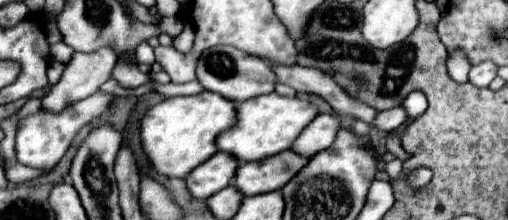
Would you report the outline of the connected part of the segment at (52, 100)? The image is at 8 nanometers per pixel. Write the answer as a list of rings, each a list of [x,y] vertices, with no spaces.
[[[103,48],[93,54],[79,54],[77,52],[73,56],[73,60],[67,64],[61,80],[57,84],[53,84],[49,94],[41,100],[41,110],[59,114],[59,110],[65,110],[67,106],[71,106],[71,102],[79,102],[79,100],[95,94],[101,88],[101,84],[111,78],[111,70],[115,68],[115,64],[117,64],[117,56],[111,48]]]

